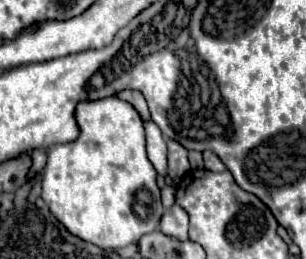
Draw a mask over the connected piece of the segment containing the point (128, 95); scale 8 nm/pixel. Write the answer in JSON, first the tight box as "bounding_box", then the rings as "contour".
{"bounding_box":[118,91,150,121],"contour":[[[122,91],[122,95],[118,95],[122,101],[130,103],[142,117],[142,121],[150,121],[150,111],[148,111],[148,105],[146,105],[146,99],[138,93],[138,91]]]}

